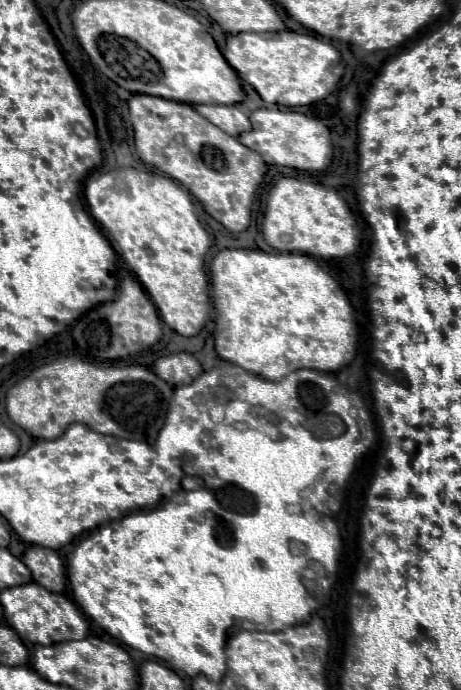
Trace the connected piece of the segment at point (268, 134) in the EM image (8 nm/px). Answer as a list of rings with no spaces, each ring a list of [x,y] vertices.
[[[241,103],[235,106],[239,106],[253,124],[251,132],[243,132],[239,136],[239,142],[259,152],[267,164],[277,164],[277,166],[287,166],[287,168],[307,170],[307,172],[319,172],[329,166],[333,148],[331,148],[329,128],[320,119],[281,106],[275,106],[274,110],[260,108],[251,113],[247,112]]]

